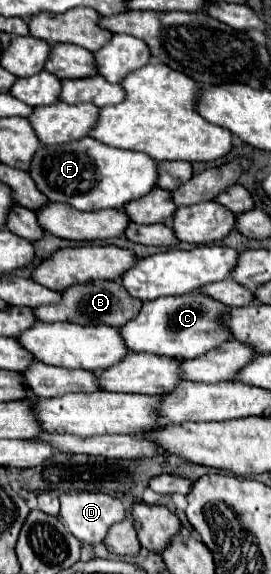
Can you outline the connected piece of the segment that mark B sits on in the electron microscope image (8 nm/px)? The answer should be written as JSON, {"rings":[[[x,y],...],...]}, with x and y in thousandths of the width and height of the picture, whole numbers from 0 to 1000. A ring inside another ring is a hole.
{"rings":[[[343,488],[306,495],[269,495],[225,505],[225,526],[181,530],[181,533],[137,533],[122,537],[122,547],[151,561],[262,561],[292,568],[351,568],[351,564],[395,564],[417,571],[439,571],[446,564],[469,564],[506,551],[520,540],[520,523],[491,523],[461,502],[446,502],[439,491],[410,488]]]}

